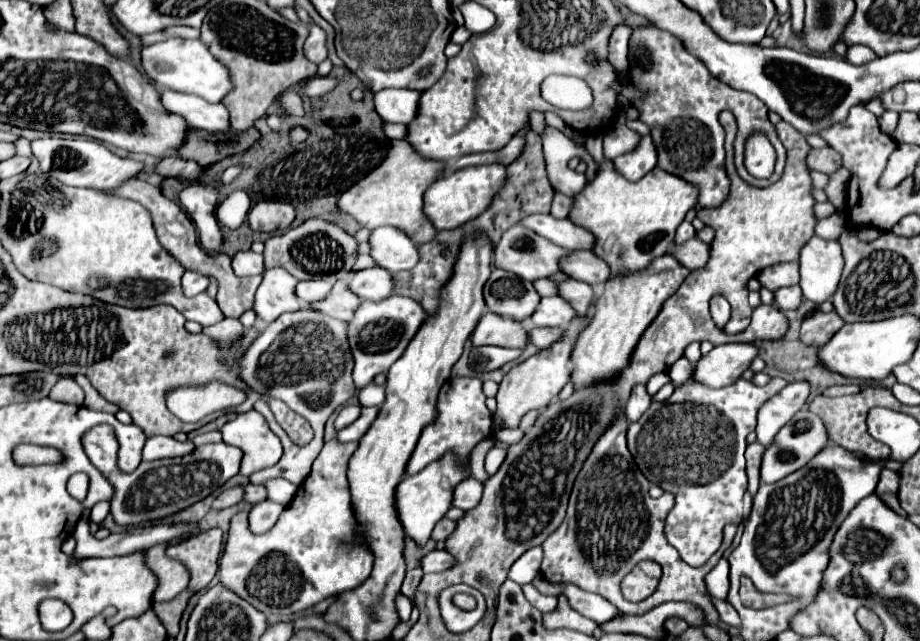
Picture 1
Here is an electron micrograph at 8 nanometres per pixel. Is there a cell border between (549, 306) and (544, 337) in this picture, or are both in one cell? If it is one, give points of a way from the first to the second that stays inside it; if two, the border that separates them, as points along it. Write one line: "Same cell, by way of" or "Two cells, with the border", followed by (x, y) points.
Two cells, with the border (530, 326), (539, 328), (563, 328)

